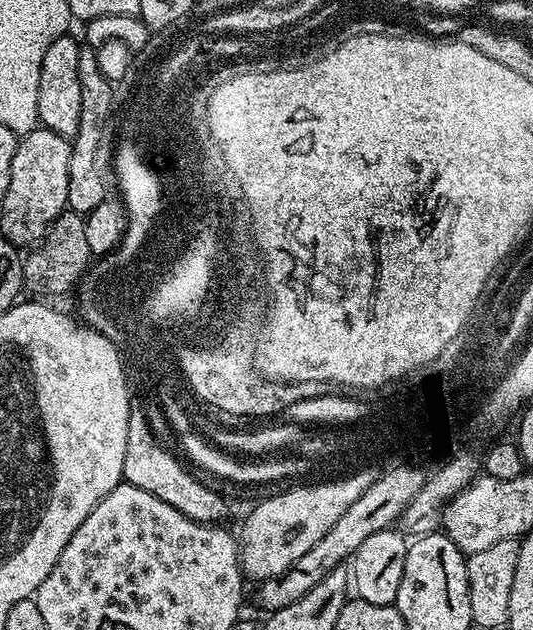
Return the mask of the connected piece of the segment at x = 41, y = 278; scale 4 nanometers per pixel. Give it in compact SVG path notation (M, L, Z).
M66 209L50 224L44 238L24 255L23 276L30 291L33 289L41 294L65 294L85 277L91 266L85 221L82 215Z

